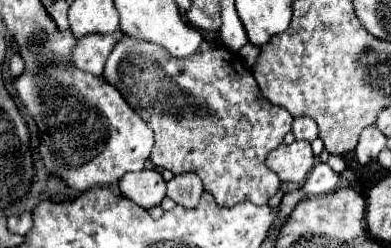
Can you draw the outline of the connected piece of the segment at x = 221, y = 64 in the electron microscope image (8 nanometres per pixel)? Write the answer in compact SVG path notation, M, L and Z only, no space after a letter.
M122 35L104 65L102 77L114 85L126 103L154 129L154 149L150 161L156 169L170 169L174 175L192 171L196 173L204 189L214 197L214 201L224 205L234 205L240 201L252 201L256 205L266 205L268 199L280 189L280 179L274 171L266 167L266 155L276 149L284 135L292 129L292 115L278 105L272 105L258 91L254 75L244 59L226 47L214 47L202 41L198 51L190 57L176 59L162 45L150 41L138 41L130 35Z

